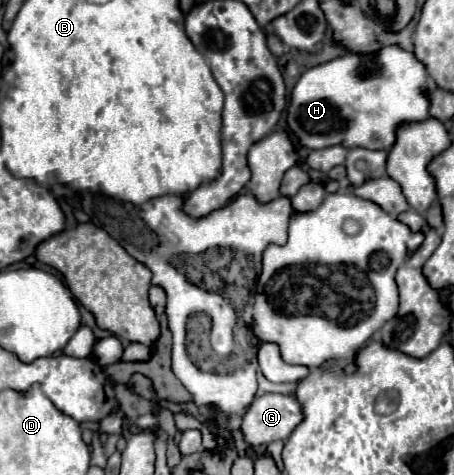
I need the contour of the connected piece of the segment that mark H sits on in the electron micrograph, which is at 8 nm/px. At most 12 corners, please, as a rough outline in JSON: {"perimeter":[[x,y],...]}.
{"perimeter":[[397,45],[305,71],[287,125],[307,149],[391,149],[429,117],[423,63]]}

